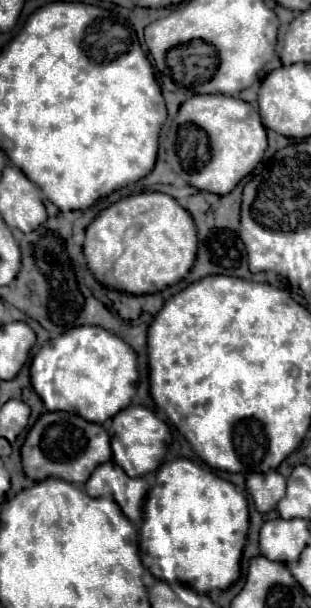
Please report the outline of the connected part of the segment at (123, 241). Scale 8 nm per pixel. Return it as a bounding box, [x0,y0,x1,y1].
[83,193,197,295]

